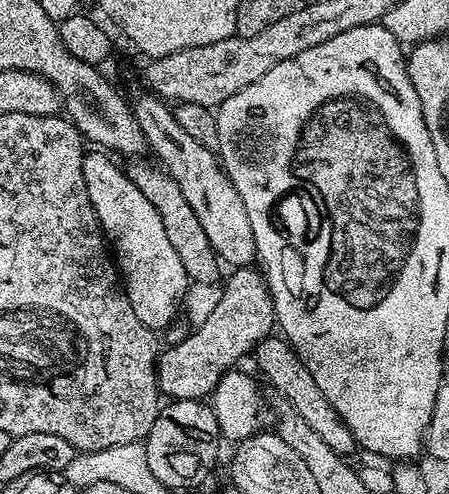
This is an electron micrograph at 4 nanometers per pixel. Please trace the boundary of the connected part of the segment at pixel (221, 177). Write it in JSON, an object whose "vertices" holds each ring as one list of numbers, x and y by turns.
{"vertices":[[144,94,132,103,133,114,145,135,148,149,158,156,163,168,175,182,179,184,183,197,203,226,203,232,213,251,227,265,241,270,257,260,255,234,251,230,251,218,247,218,247,206,243,206,243,198,229,181,229,175,221,166,216,153,191,138,187,131,179,126,174,116,174,109,168,103,152,94]]}

